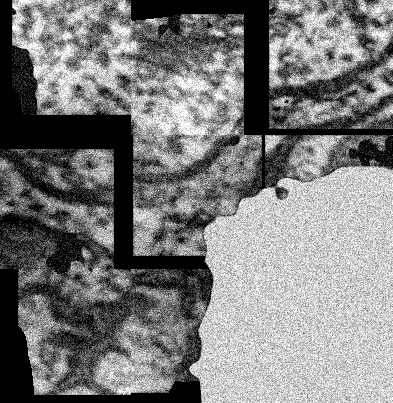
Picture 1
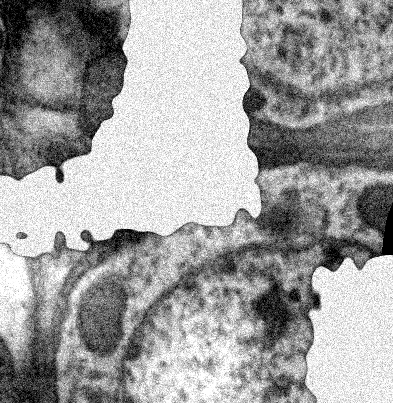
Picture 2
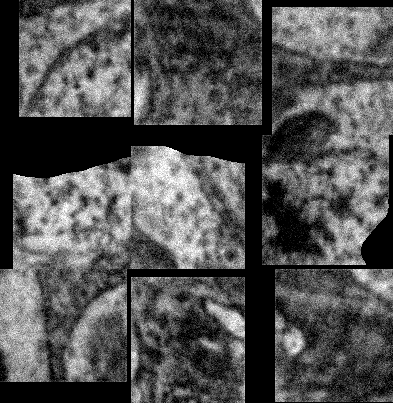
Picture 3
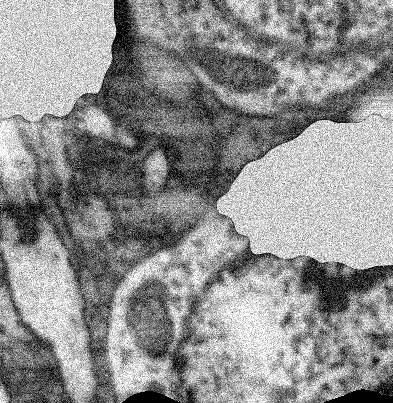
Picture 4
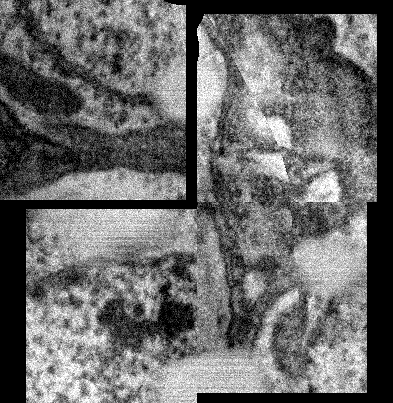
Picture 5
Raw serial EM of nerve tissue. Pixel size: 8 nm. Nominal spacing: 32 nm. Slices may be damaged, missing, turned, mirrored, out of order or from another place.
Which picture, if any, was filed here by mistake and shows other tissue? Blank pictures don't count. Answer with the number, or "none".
1

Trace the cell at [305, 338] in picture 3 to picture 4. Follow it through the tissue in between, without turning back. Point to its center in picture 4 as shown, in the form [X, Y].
[155, 169]

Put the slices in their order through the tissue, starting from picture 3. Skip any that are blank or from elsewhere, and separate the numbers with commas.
3, 4, 5, 2

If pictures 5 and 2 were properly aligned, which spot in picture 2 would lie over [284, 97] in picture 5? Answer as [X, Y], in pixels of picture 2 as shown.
[76, 89]

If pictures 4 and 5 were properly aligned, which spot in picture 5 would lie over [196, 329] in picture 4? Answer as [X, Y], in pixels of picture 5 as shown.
[330, 329]

